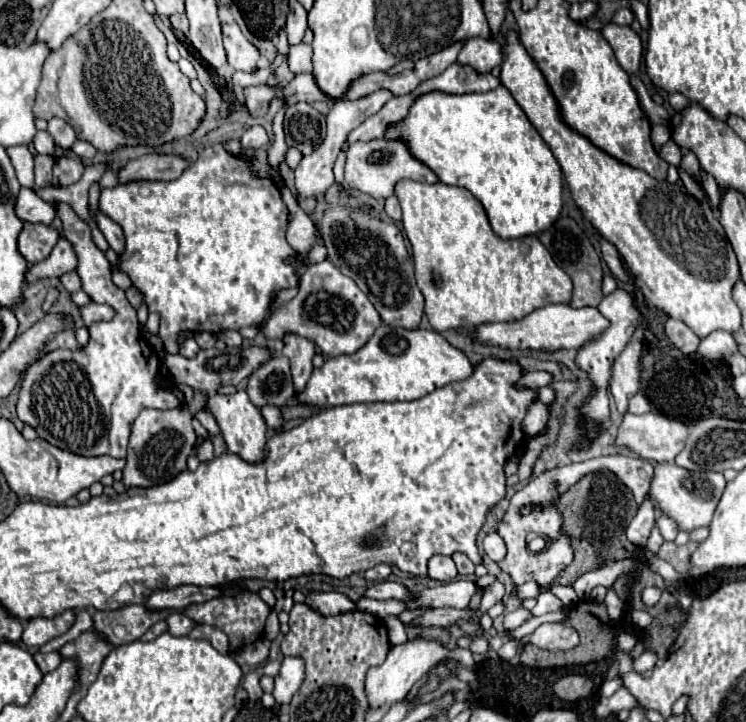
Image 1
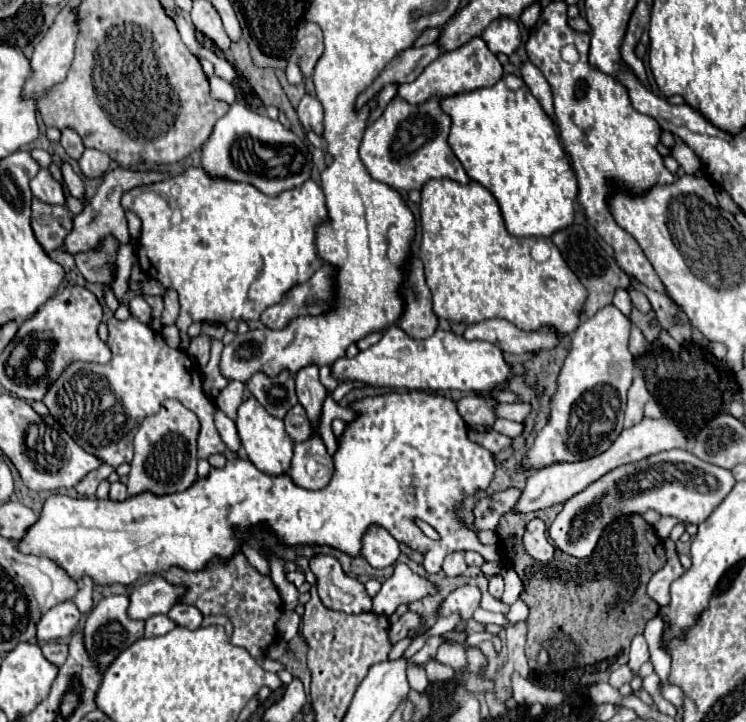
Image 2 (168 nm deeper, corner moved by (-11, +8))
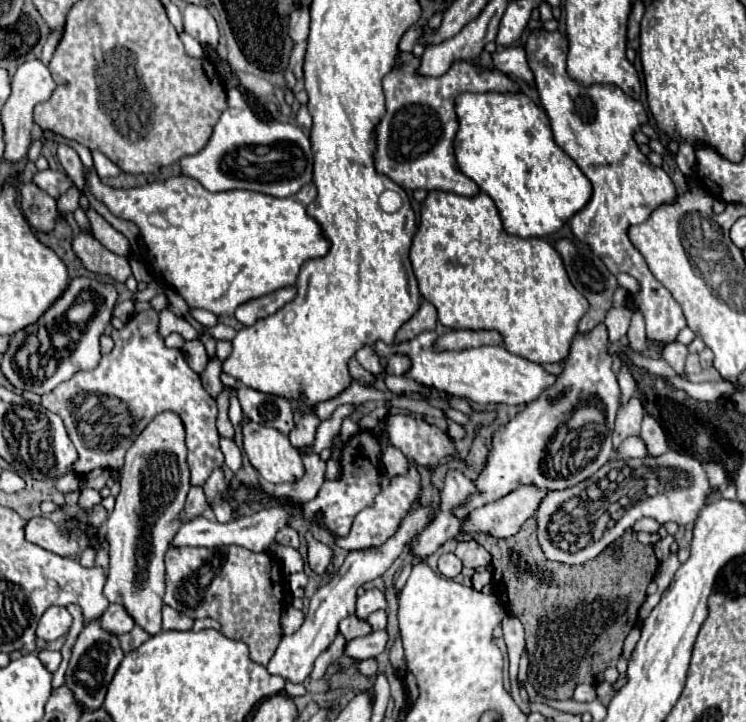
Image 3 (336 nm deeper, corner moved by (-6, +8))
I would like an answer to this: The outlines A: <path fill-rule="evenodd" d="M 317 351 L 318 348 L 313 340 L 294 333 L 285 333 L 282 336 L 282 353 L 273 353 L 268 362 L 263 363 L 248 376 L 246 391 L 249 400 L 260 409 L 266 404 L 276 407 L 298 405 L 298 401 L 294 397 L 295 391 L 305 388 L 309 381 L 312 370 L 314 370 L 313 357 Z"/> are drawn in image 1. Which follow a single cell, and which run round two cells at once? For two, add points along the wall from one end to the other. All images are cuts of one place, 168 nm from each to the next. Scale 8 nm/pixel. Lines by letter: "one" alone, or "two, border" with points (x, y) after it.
A: two, border (281, 354), (289, 361), (293, 386), (296, 390)

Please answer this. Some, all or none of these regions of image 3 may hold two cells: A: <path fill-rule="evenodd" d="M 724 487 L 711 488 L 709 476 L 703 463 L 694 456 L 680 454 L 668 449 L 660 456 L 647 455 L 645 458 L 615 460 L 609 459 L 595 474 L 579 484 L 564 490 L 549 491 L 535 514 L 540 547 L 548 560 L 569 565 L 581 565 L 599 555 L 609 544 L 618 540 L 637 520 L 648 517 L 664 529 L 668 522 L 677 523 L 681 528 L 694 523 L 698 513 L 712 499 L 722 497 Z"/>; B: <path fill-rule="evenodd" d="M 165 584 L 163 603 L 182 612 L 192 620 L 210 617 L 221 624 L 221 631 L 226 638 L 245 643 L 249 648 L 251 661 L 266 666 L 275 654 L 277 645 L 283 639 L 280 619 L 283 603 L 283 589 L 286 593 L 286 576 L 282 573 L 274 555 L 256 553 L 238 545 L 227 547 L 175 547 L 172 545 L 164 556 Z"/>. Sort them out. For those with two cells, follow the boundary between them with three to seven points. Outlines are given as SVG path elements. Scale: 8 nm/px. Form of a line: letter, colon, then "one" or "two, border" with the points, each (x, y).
A: one
B: one

